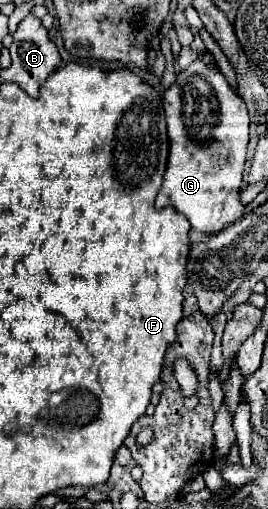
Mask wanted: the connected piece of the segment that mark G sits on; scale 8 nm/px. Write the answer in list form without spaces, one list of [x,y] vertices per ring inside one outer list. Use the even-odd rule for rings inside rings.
[[[203,57],[191,63],[177,79],[181,81],[171,85],[163,95],[169,159],[155,209],[171,205],[187,217],[191,229],[213,235],[245,215],[239,187],[249,141],[247,107],[221,71],[205,65]]]

